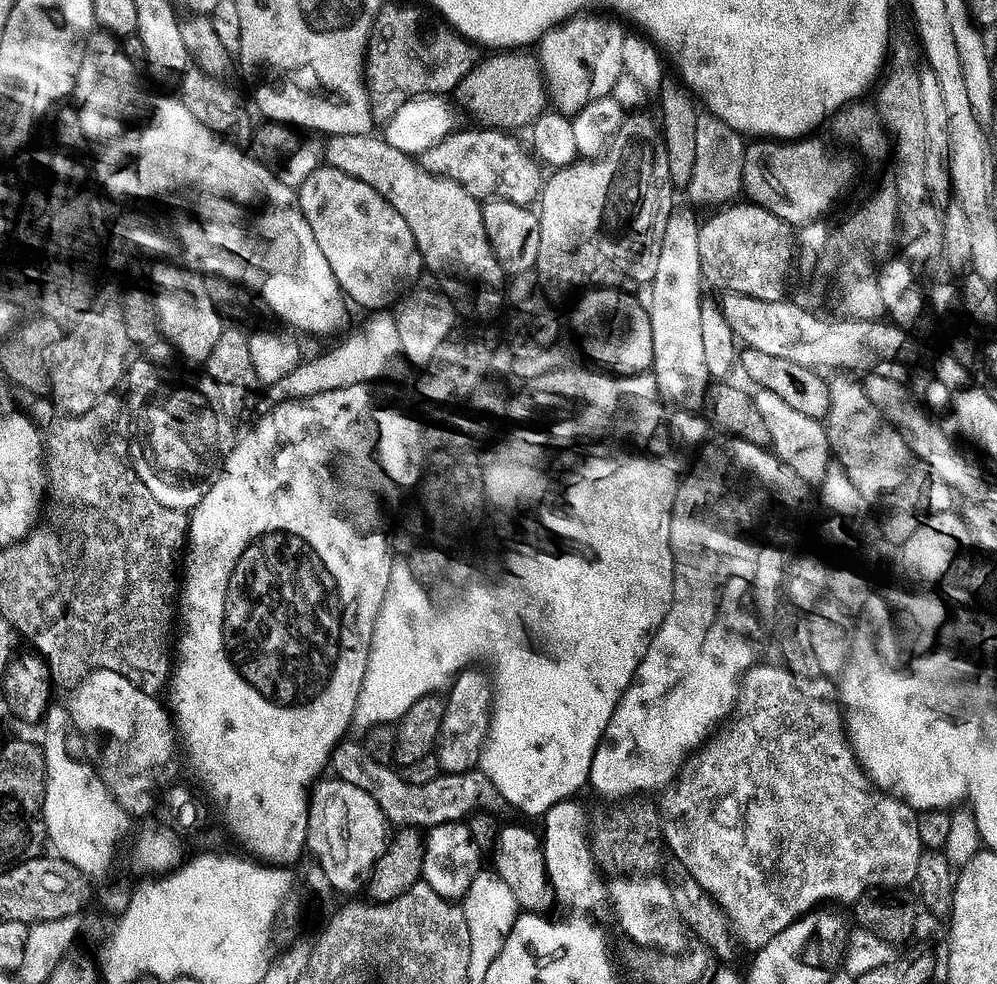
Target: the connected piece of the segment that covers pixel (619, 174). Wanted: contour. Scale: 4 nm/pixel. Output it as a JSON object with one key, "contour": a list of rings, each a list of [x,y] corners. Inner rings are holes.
{"contour":[[[632,114],[625,119],[621,130],[610,142],[608,149],[596,159],[578,159],[575,163],[565,168],[555,169],[547,177],[544,192],[538,201],[538,215],[541,222],[541,242],[539,243],[538,260],[535,273],[539,279],[549,284],[552,288],[557,288],[560,292],[568,292],[571,288],[582,288],[581,290],[593,289],[615,289],[621,293],[636,294],[639,288],[647,289],[655,281],[658,272],[658,264],[661,261],[662,242],[664,228],[670,223],[671,214],[678,207],[678,192],[672,187],[670,176],[670,160],[667,157],[667,146],[664,144],[661,125],[651,120],[648,116],[638,116]]]}

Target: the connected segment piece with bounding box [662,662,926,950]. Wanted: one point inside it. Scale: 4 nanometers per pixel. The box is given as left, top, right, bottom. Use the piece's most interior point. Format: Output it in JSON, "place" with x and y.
{"place":[780,807]}

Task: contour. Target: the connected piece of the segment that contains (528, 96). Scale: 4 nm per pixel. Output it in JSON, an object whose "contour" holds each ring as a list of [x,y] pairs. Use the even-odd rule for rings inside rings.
{"contour":[[[520,50],[489,56],[492,57],[481,59],[479,66],[468,72],[456,88],[454,98],[484,120],[485,129],[519,132],[522,128],[533,127],[548,108],[547,83],[539,55]]]}

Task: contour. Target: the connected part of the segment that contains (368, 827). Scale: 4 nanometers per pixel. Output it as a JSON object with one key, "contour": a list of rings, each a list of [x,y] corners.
{"contour":[[[337,778],[321,779],[311,791],[307,851],[316,858],[330,888],[354,894],[388,850],[390,823],[378,802],[368,792]]]}

